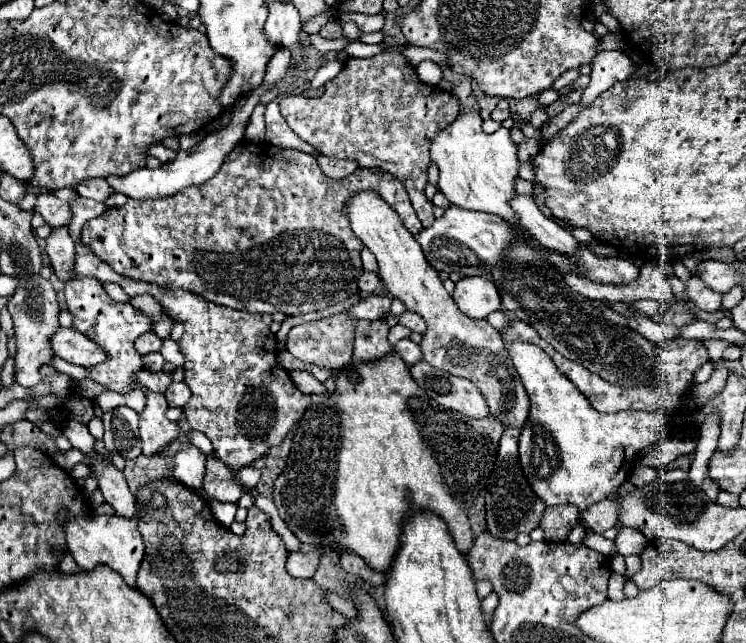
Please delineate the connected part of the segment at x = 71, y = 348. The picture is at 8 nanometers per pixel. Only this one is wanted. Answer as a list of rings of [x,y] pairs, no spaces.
[[[59,328],[55,330],[55,334],[49,338],[51,350],[55,356],[77,364],[77,366],[93,366],[99,364],[101,360],[105,360],[105,352],[101,352],[101,348],[97,348],[97,344],[93,344],[91,340],[87,340],[87,336],[81,336],[79,332],[73,332],[71,328]]]

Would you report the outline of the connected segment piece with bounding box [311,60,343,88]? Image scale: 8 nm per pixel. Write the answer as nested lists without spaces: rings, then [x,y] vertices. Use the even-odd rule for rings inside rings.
[[[331,60],[323,66],[319,66],[317,72],[315,72],[315,78],[311,80],[311,88],[323,88],[329,80],[333,80],[339,74],[341,68],[343,68],[343,64],[337,62],[337,60]]]

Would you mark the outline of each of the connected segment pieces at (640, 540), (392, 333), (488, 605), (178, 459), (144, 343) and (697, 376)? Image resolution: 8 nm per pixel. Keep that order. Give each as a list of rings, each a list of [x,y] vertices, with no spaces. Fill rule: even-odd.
[[[619,528],[615,544],[617,544],[617,550],[621,556],[629,556],[629,554],[641,554],[647,540],[635,528]]]
[[[397,324],[397,326],[393,326],[393,328],[389,330],[389,344],[395,346],[401,338],[409,338],[409,336],[411,336],[411,330],[405,328],[405,326],[401,326],[401,324]]]
[[[494,591],[482,599],[481,608],[487,618],[492,617],[497,605],[498,596]]]
[[[181,446],[179,454],[175,456],[173,476],[183,478],[187,486],[201,488],[205,476],[205,456],[195,446]]]
[[[147,332],[145,336],[139,336],[139,338],[137,338],[137,352],[139,352],[141,356],[151,354],[151,352],[159,352],[161,346],[163,346],[163,342],[165,342],[165,340],[161,340],[155,332]]]
[[[707,361],[695,372],[693,378],[693,384],[697,385],[706,382],[710,378],[713,369],[714,369],[714,363],[712,361]]]

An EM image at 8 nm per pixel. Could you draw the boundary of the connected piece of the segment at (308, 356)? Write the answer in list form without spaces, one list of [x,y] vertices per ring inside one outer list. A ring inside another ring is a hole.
[[[341,312],[341,314],[335,314],[331,318],[323,318],[323,320],[315,320],[315,322],[307,322],[307,324],[295,326],[289,332],[287,352],[291,352],[301,362],[317,364],[321,368],[339,370],[339,368],[343,368],[343,366],[347,366],[351,362],[355,324],[357,322],[353,318],[349,318],[347,314]]]

